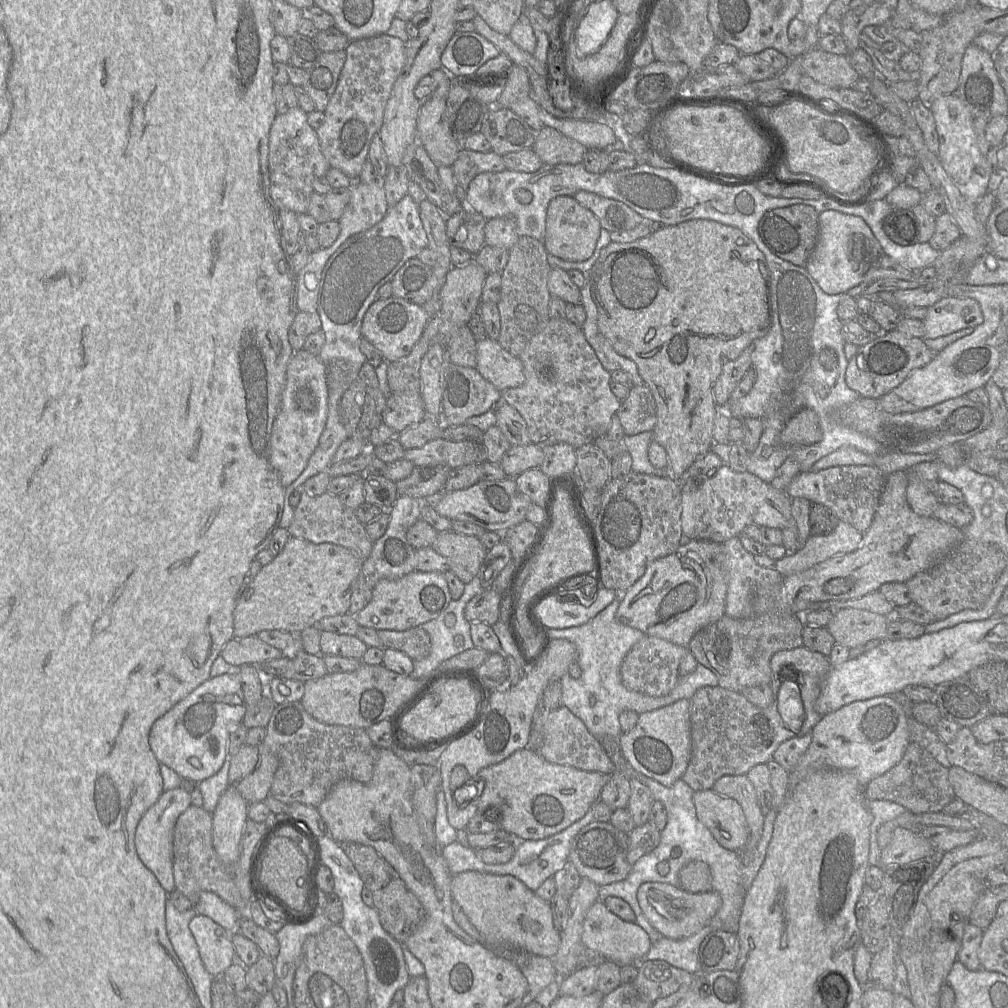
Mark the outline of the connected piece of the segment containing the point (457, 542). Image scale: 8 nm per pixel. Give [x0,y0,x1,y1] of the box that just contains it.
[431,530,488,584]

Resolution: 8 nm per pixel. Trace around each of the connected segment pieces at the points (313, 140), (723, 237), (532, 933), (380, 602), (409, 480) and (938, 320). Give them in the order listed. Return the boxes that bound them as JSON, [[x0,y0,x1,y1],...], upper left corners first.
[[269,106,331,214],[589,219,771,479],[451,871,561,958],[353,570,452,631],[396,465,451,500],[923,296,982,339]]

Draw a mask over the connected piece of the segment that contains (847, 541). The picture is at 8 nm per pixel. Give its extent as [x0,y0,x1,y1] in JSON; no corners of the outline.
[775,521,864,577]

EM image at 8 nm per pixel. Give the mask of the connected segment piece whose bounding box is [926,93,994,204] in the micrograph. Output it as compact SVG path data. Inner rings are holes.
M948 94L926 104L931 110L939 138L938 158L956 184L960 192L971 202L976 203L988 192L988 185L994 168L981 154L973 128L974 117L960 98Z

